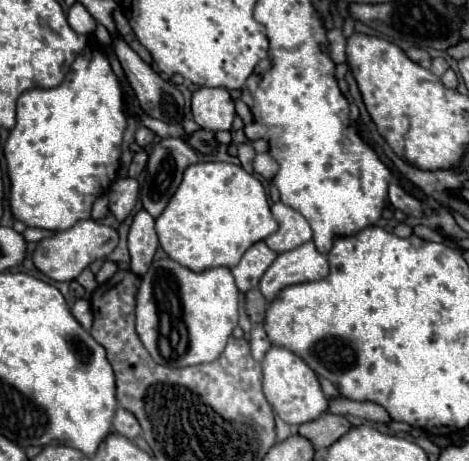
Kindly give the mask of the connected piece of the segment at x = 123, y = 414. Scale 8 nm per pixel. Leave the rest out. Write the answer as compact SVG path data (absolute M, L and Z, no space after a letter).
M119 407L117 409L117 413L115 413L115 419L113 419L113 427L115 427L115 431L119 433L119 435L123 435L123 437L127 437L127 439L137 439L139 435L141 435L141 427L139 427L139 421L135 419L135 415L133 413L129 413L129 411L125 411L123 407Z

